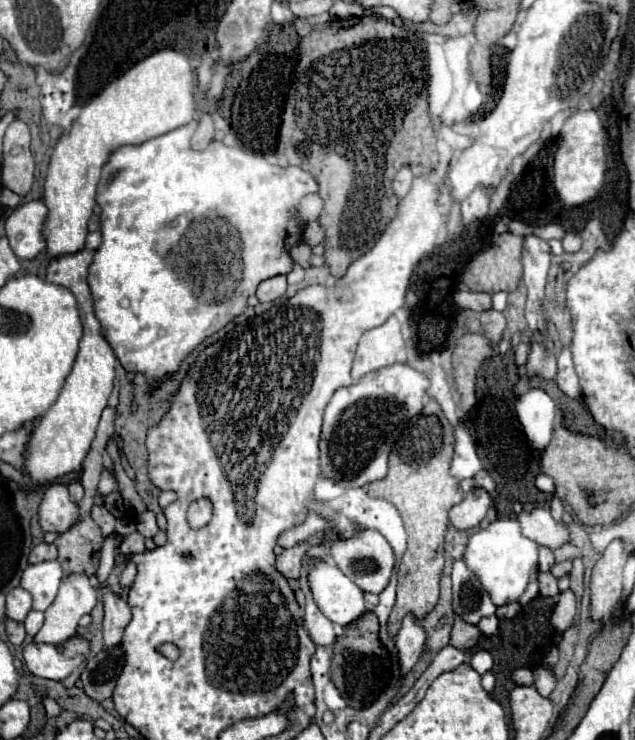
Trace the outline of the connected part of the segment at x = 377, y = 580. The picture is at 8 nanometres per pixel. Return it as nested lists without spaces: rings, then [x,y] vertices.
[[[365,530],[361,534],[355,534],[353,538],[341,542],[339,538],[333,540],[331,544],[331,556],[335,560],[335,564],[339,566],[339,570],[349,576],[359,588],[363,588],[365,592],[373,592],[373,594],[381,594],[387,584],[389,578],[393,574],[395,568],[395,554],[393,548],[389,546],[389,542],[375,530]]]

